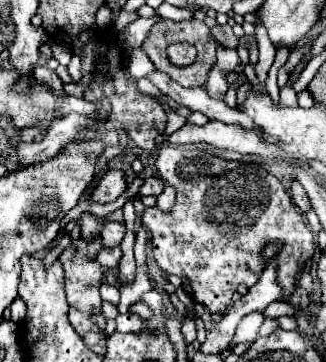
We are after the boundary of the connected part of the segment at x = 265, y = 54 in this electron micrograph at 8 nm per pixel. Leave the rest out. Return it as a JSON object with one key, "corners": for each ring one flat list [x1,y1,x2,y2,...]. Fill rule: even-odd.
{"corners":[[255,21,255,39,257,39,257,49,259,49,259,61,255,65,255,73,257,73,259,83,263,83,275,61,275,47,273,43,269,43,269,37,265,35,265,27,261,27,261,23,257,21]]}

